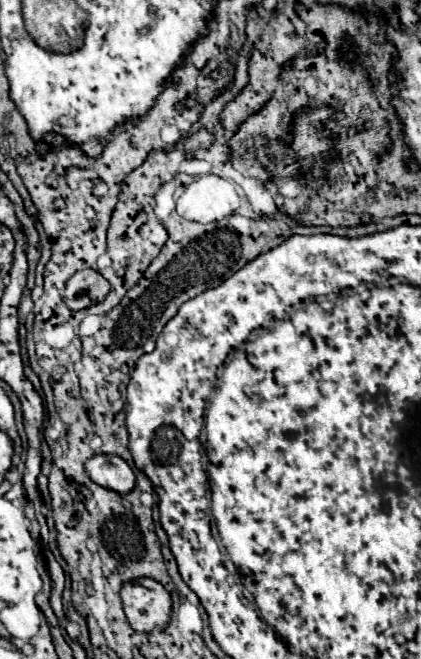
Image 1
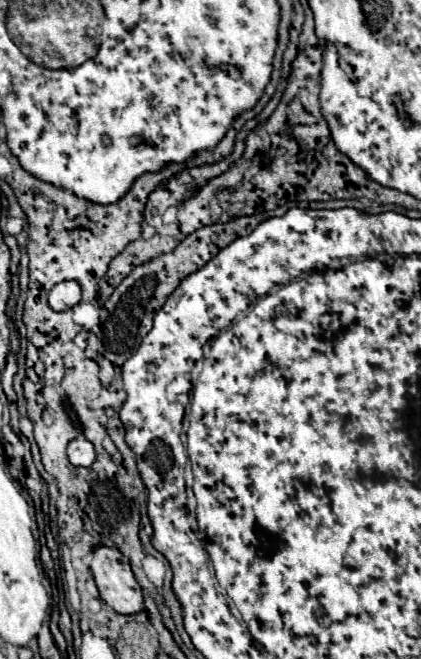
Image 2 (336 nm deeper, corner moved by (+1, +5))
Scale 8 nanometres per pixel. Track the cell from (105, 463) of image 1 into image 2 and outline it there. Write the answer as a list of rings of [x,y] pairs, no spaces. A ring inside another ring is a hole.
[[[79,435],[67,445],[67,457],[75,467],[89,467],[95,461],[95,449],[83,435]]]

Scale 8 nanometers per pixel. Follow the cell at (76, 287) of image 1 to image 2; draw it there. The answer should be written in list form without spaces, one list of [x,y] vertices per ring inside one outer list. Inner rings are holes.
[[[63,281],[57,283],[51,291],[49,291],[49,307],[53,311],[67,311],[73,305],[79,303],[81,299],[81,287],[75,281]]]

